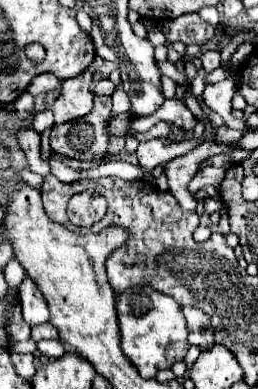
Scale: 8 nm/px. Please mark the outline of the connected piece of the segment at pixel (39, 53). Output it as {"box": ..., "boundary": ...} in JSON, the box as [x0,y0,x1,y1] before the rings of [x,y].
{"box":[24,43,45,62],"boundary":[[[31,43],[24,48],[25,54],[34,62],[41,62],[45,58],[45,49],[39,43]]]}

